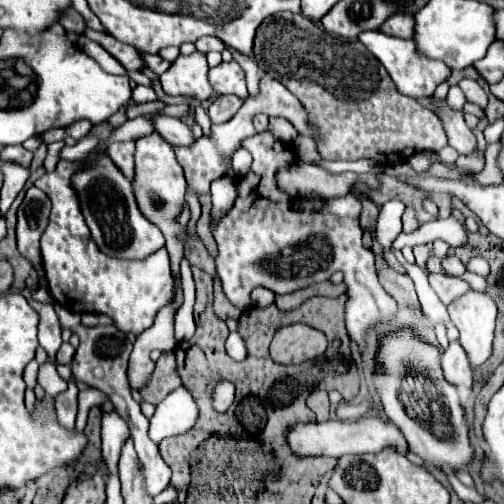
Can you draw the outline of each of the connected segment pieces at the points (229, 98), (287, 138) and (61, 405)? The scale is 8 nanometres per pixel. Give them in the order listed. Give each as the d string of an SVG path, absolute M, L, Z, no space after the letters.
M220 95L210 105L210 121L212 123L224 123L234 117L234 113L240 109L244 99L236 95Z
M270 117L266 131L272 133L276 139L280 139L284 143L292 143L292 139L296 137L294 125L290 121L286 121L284 117Z
M64 393L64 395L56 395L54 401L56 401L56 413L58 413L60 425L66 429L72 429L76 421L76 409L78 409L78 403L74 403L76 399Z

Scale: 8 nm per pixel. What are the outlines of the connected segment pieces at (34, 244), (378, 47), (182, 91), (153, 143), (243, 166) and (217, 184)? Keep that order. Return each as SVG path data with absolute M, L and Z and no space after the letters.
M30 187L22 205L18 207L18 251L30 259L32 265L40 263L40 237L48 225L50 199L38 187Z
M364 31L360 33L358 37L366 47L368 51L386 67L386 71L390 73L390 77L394 79L398 91L406 97L412 97L412 99L430 99L436 91L436 87L444 81L448 81L450 77L450 69L448 65L444 65L442 61L434 61L434 59L426 59L426 57L420 57L416 55L416 51L412 47L408 47L408 39L398 39L398 37L390 37L390 35L384 35L380 31Z
M194 51L190 55L180 55L160 77L160 83L166 95L190 95L198 101L210 99L212 85L208 81L206 53Z
M150 133L146 137L140 137L136 141L136 153L134 153L136 173L132 179L132 191L136 193L138 209L144 213L148 221L152 221L166 239L166 249L170 255L170 267L172 275L180 275L180 259L184 257L184 233L186 227L176 221L176 215L180 215L180 209L184 207L184 195L186 195L186 181L184 173L176 161L176 155L172 145L160 137L160 133Z
M240 149L232 155L232 169L236 177L244 177L244 173L248 173L250 167L252 167L252 155L246 149Z
M226 175L218 181L214 181L210 191L212 191L212 223L210 223L210 230L213 233L216 220L232 207L232 201L236 201L236 179Z

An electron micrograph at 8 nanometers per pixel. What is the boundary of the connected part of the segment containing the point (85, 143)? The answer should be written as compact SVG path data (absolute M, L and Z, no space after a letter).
M84 137L84 139L80 139L74 147L64 147L64 149L60 151L60 157L62 157L62 159L80 161L80 159L88 157L88 153L98 145L98 141L100 141L100 139L96 139L96 137Z

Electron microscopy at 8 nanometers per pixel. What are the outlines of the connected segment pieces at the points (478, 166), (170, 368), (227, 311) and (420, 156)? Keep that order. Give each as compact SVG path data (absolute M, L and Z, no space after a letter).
M476 151L469 156L460 155L455 164L463 169L478 173L484 168L484 152Z
M162 353L157 360L155 370L146 387L140 389L144 401L157 406L165 397L180 387L180 377L176 373L176 360L173 353Z
M217 275L213 278L214 286L214 313L220 317L220 319L238 319L242 315L242 311L234 309L234 305L228 301L228 297L224 297L224 292L220 279Z
M420 151L420 153L412 155L406 163L408 163L416 173L426 173L426 171L432 167L432 163L434 163L432 155L434 155L434 151Z

